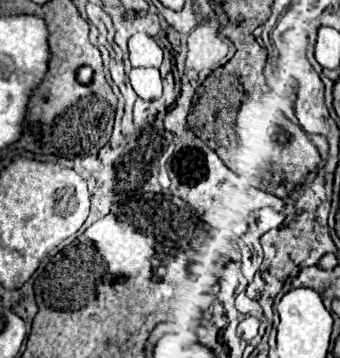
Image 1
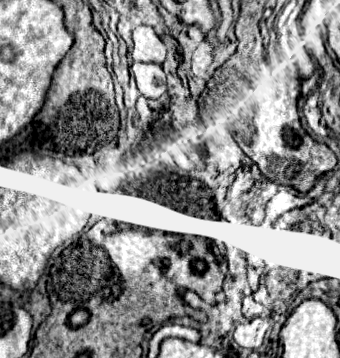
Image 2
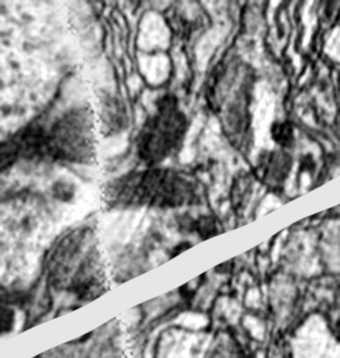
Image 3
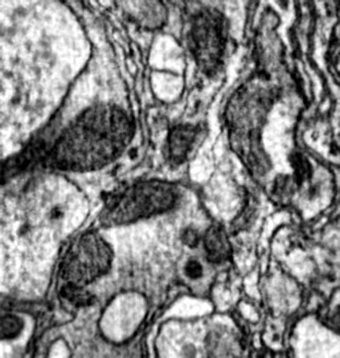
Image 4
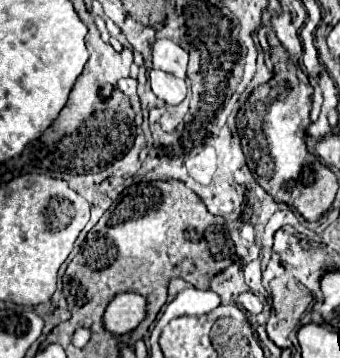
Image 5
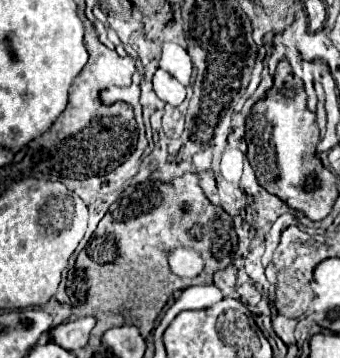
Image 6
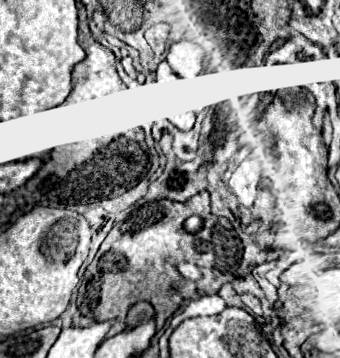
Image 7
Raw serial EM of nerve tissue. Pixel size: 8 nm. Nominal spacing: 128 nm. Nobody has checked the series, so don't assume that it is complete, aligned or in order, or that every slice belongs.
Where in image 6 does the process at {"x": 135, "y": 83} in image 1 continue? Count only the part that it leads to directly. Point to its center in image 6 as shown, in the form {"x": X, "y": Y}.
{"x": 166, "y": 87}

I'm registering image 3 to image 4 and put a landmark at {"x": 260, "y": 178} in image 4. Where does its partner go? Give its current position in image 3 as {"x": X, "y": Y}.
{"x": 254, "y": 158}

